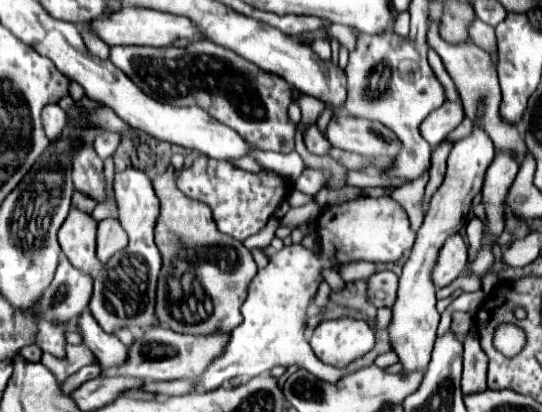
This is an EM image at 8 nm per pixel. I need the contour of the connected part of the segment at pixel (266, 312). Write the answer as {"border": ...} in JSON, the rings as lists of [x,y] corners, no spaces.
{"border":[[[358,197],[340,205],[330,205],[324,207],[322,215],[316,219],[316,233],[320,241],[318,251],[306,249],[304,245],[282,247],[280,251],[272,253],[270,263],[258,271],[248,287],[248,297],[242,305],[244,321],[232,331],[232,339],[224,355],[220,355],[196,379],[198,389],[216,389],[232,377],[256,377],[262,373],[270,373],[278,365],[296,365],[314,373],[318,379],[334,383],[348,373],[370,367],[378,355],[392,351],[390,341],[378,341],[366,359],[354,361],[354,365],[348,365],[346,369],[334,369],[332,365],[318,361],[304,337],[304,331],[306,311],[320,283],[324,281],[324,269],[340,269],[356,261],[398,261],[406,249],[412,249],[416,233],[410,227],[410,219],[404,207],[392,197]]]}

